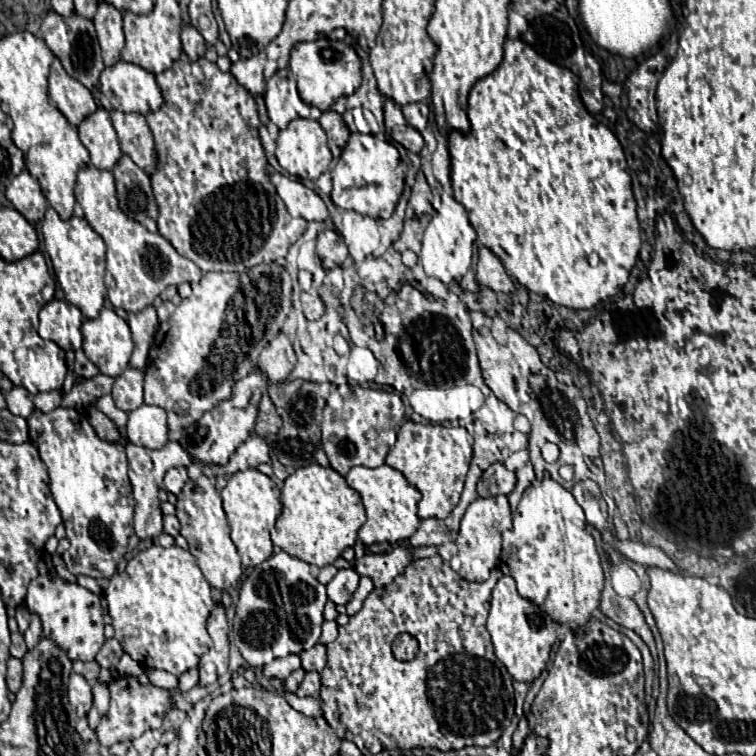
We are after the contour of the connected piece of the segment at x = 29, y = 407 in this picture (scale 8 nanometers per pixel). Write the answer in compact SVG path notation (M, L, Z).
M19 386L11 388L9 392L5 392L5 400L7 400L7 410L13 412L15 416L29 418L35 410L31 394L25 388L19 388Z

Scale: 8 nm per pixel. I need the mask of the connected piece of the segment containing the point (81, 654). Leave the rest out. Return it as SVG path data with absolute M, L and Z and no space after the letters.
M49 574L37 576L29 584L25 606L29 608L29 612L39 614L39 618L43 622L43 636L55 640L61 648L65 648L71 660L89 662L101 650L101 646L105 642L101 600L99 600L99 596L91 594L87 588L83 588L79 584L65 584L55 574L53 574L53 580L49 580Z

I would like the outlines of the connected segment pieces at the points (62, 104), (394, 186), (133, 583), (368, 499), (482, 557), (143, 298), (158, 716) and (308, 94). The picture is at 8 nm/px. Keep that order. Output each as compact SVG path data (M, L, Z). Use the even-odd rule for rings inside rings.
M57 58L51 64L49 96L71 126L77 126L87 114L97 110L91 92L79 84L79 80L69 76Z
M351 134L331 174L331 200L343 210L355 210L371 218L389 218L405 186L407 164L384 134Z
M153 544L133 556L125 570L115 572L107 582L105 600L113 620L115 638L143 668L167 670L181 676L195 668L199 658L211 648L206 628L211 608L202 597L211 596L210 591L210 584L187 550Z
M383 464L379 468L365 468L365 466L355 466L349 470L345 476L347 484L359 492L367 520L359 528L359 540L365 546L377 544L377 542L401 542L407 540L417 528L419 528L419 516L417 516L417 504L421 500L421 494L405 480L405 476L391 466Z
M491 496L491 498L477 498L469 504L463 520L461 530L455 540L457 554L451 558L451 568L465 580L471 582L485 582L491 570L499 564L501 554L501 534L511 528L511 508L507 496Z
M85 166L79 170L77 174L77 184L75 184L75 198L79 202L79 206L83 208L85 220L89 222L89 226L101 234L101 238L106 244L106 275L105 285L107 287L107 297L115 308L123 308L125 312L139 312L145 306L151 306L153 300L171 284L197 284L201 280L201 270L197 268L195 262L191 262L189 258L177 254L177 250L159 234L149 232L147 228L143 228L141 224L135 224L135 220L131 220L117 202L115 196L115 178L111 176L109 170L99 170L95 166Z
M131 676L117 678L115 682L111 682L109 692L111 692L111 708L103 716L101 724L95 730L99 744L105 748L109 748L115 742L131 742L133 738L141 736L145 730L159 728L163 714L171 708L171 692L169 690L155 688L151 684L141 686L137 682L137 678L131 678Z
M319 38L315 42L299 42L291 50L289 58L289 68L295 74L297 80L297 90L299 96L311 104L317 106L319 110L329 110L331 104L339 96L349 96L353 94L359 84L361 84L361 60L353 46L341 42L341 40L331 40L331 38Z

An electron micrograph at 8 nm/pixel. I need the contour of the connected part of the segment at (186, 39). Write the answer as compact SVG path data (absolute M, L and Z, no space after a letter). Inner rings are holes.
M183 22L181 42L183 42L185 54L187 54L191 60L197 60L197 58L201 58L201 56L205 54L205 40L203 40L203 36L199 34L199 30L197 30L195 26Z

